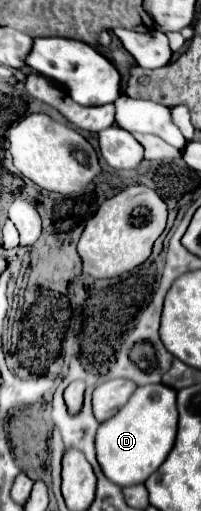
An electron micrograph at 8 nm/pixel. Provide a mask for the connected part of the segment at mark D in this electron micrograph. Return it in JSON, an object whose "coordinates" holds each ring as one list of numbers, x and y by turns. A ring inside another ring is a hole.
{"coordinates":[[166,384,140,386,124,408,110,420,102,422,96,434,96,454,102,472,118,486,144,484,156,468,166,460,178,430,176,390]]}

